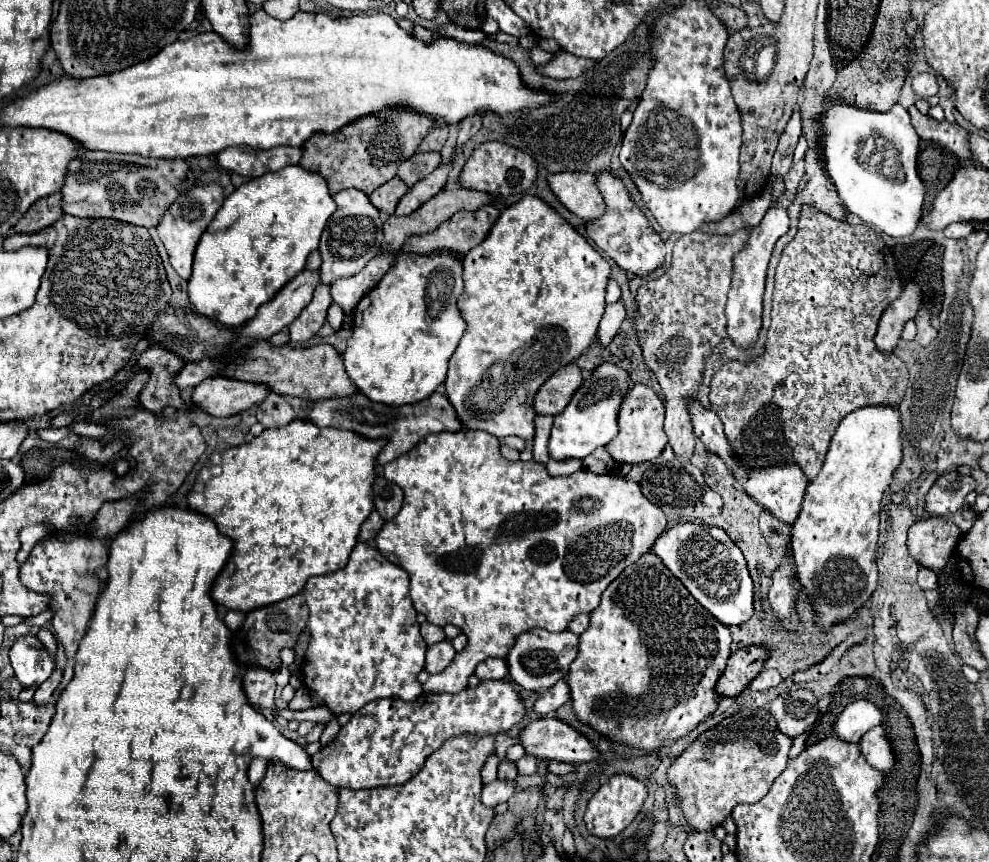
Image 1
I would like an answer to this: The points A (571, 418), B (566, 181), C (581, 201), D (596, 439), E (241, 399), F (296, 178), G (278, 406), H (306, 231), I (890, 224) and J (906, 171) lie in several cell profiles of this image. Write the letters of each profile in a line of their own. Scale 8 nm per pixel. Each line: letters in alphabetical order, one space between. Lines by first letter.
A D
B C
E
F H
G
I J

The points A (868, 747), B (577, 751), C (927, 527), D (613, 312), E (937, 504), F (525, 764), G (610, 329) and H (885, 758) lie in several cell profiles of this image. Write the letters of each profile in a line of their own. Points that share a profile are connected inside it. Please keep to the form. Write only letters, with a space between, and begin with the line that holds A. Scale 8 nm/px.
A H
B
C
D G
E
F

